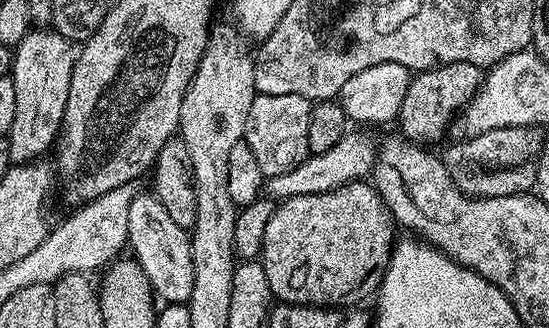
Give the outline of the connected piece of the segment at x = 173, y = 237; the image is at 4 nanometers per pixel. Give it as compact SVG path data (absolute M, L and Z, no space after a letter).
M137 193L130 203L130 225L128 226L127 246L132 247L131 254L146 273L146 277L152 285L157 300L165 304L182 303L187 304L190 293L194 293L194 261L190 257L190 245L192 240L189 232L182 225L177 225L170 213L166 213L166 205L157 199L155 194Z

